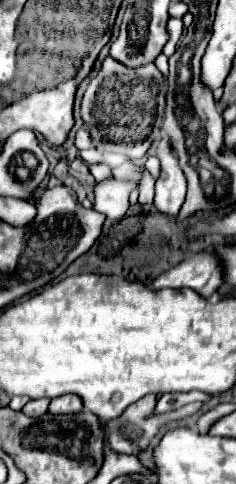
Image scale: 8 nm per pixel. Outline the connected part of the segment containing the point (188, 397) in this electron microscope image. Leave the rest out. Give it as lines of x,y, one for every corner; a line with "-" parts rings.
192,391
192,393
166,393
158,399
158,405
156,405
156,415
162,415
162,413
168,413
168,411
176,411
188,403
194,403
194,401
208,401
210,397
200,393
200,391

